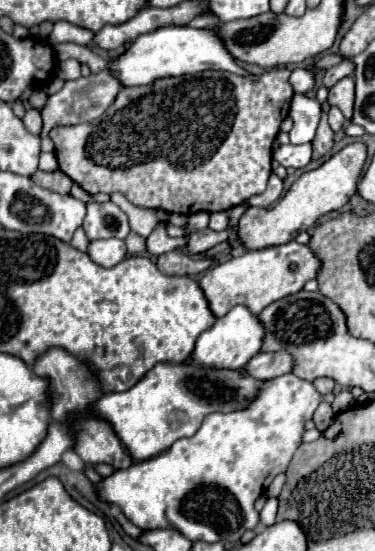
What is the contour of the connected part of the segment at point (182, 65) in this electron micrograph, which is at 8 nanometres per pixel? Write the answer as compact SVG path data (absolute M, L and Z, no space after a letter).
M162 27L152 33L140 35L126 53L112 59L110 65L112 73L120 79L124 87L134 85L148 85L162 77L174 77L174 75L188 75L188 73L200 73L206 69L222 69L238 75L246 75L242 67L236 65L234 57L224 47L224 39L220 39L220 33L214 29L194 29L194 27Z

